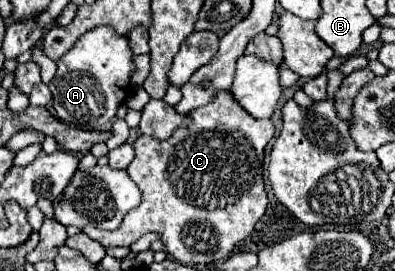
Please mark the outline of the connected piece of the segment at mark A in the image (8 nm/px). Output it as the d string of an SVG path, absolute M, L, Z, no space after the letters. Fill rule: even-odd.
M107 27L87 31L75 47L57 63L57 73L49 83L53 93L53 109L57 119L79 129L107 129L115 117L119 103L125 101L129 75L133 69L127 37L119 37Z

